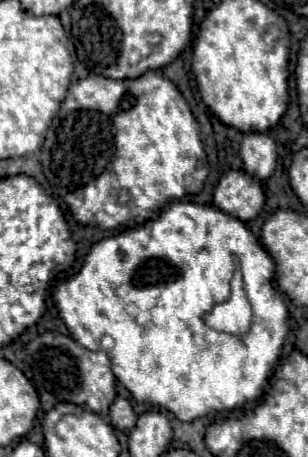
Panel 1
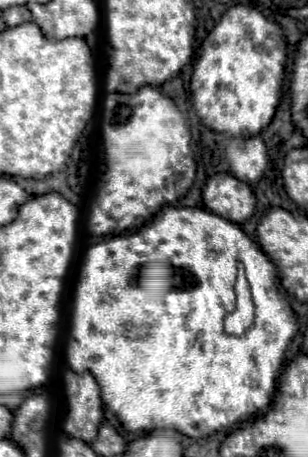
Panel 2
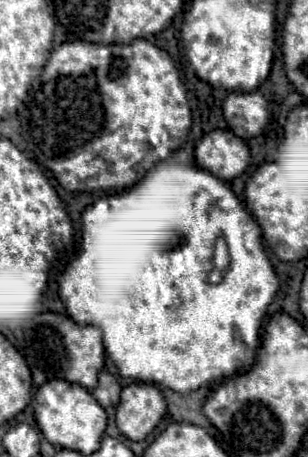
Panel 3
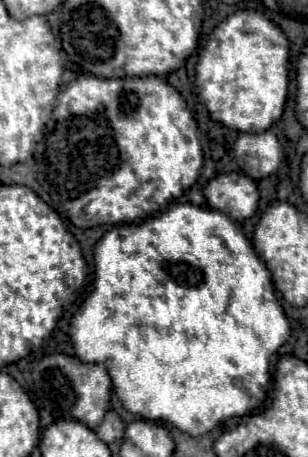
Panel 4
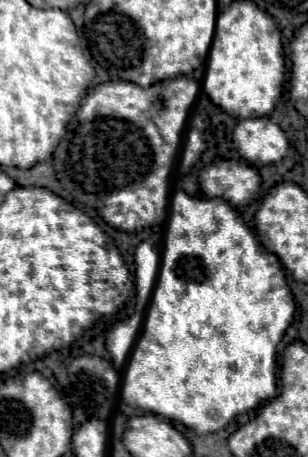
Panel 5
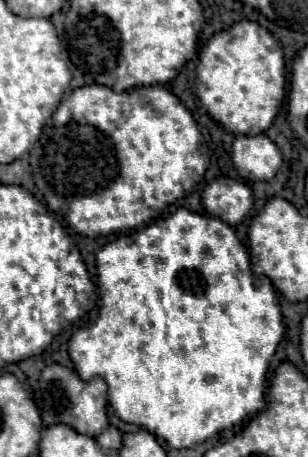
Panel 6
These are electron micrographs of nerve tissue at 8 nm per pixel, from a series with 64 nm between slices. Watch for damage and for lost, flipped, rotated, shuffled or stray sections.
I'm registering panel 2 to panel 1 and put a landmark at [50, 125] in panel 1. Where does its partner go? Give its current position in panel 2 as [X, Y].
[75, 142]

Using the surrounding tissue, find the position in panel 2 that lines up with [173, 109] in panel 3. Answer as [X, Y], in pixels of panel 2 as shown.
[177, 156]

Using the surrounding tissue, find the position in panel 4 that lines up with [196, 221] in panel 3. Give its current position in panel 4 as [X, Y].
[211, 259]

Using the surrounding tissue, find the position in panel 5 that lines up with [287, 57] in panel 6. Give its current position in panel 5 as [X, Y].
[283, 40]

